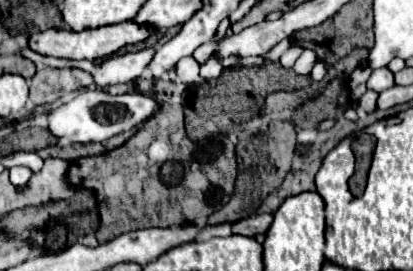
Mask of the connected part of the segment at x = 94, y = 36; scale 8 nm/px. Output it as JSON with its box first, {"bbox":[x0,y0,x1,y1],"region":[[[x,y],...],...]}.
{"bbox":[29,21,153,59],"region":[[[125,21],[123,25],[107,25],[103,29],[85,29],[85,31],[71,31],[71,29],[47,29],[41,33],[35,33],[29,37],[29,49],[33,49],[39,55],[45,57],[63,57],[63,59],[101,59],[115,51],[119,51],[127,43],[139,43],[145,41],[153,29],[147,29],[147,25],[135,25],[133,21]]]}

